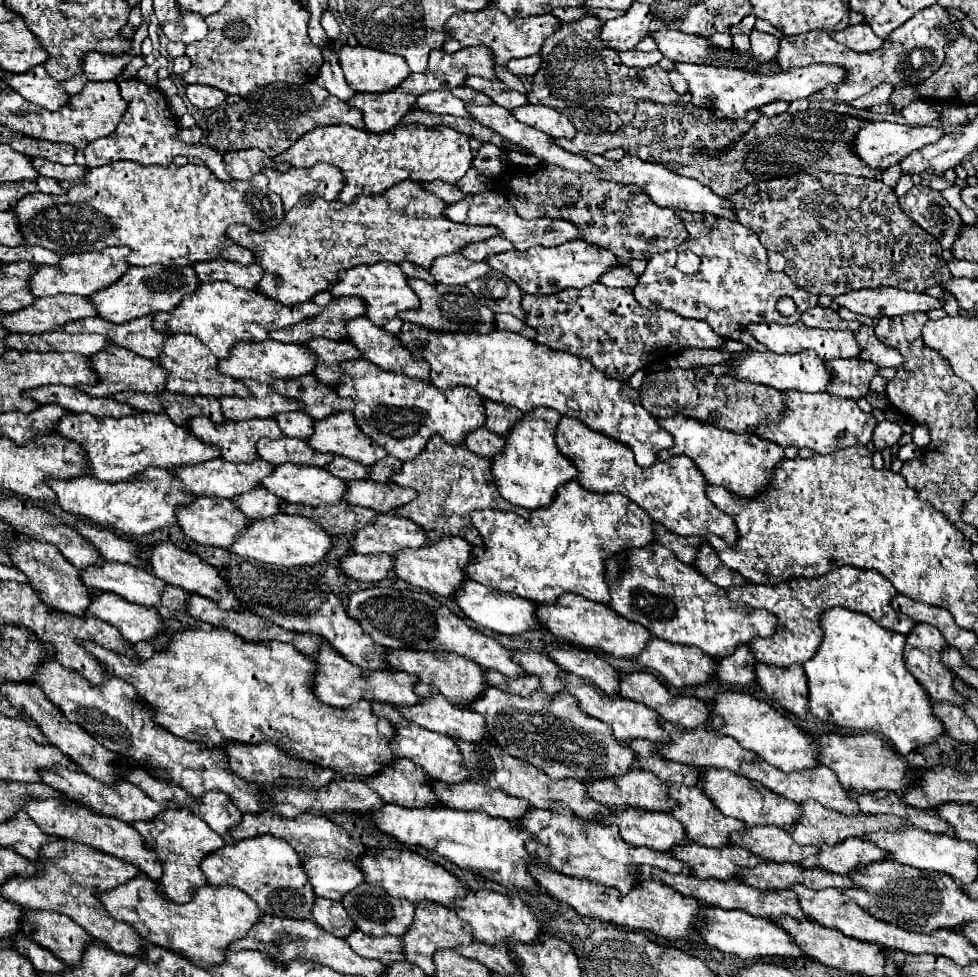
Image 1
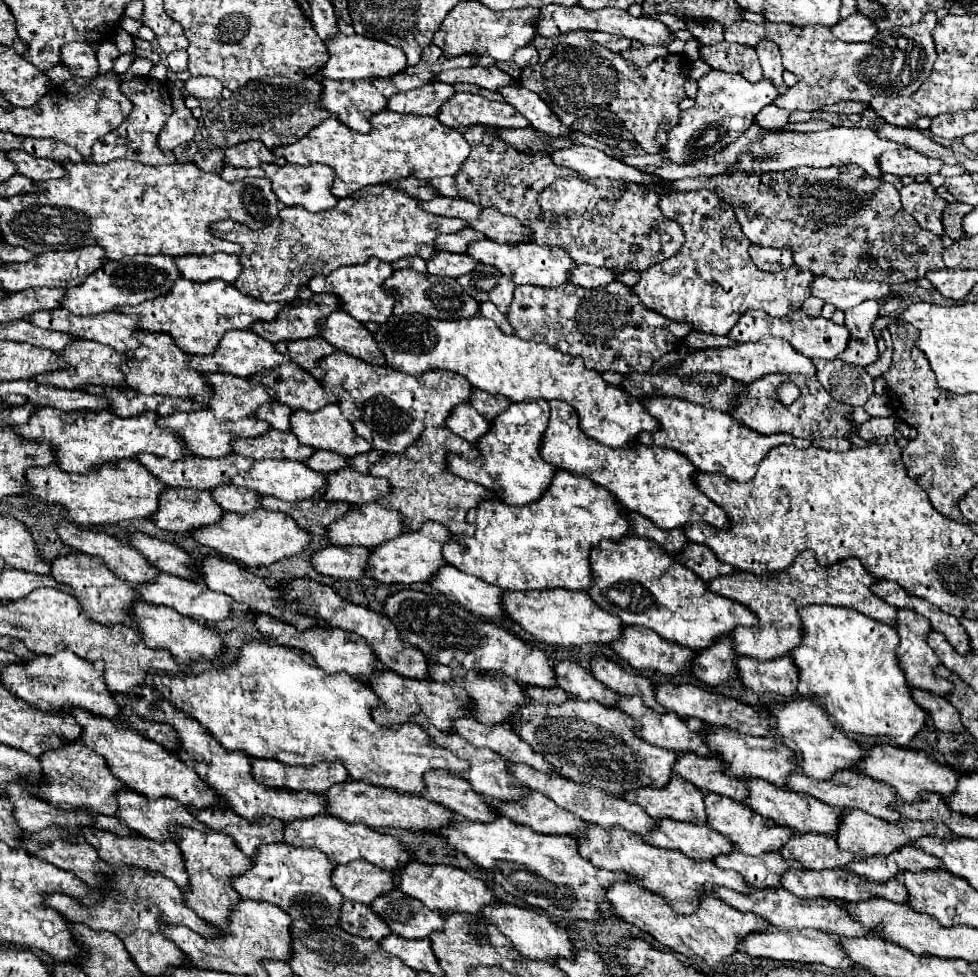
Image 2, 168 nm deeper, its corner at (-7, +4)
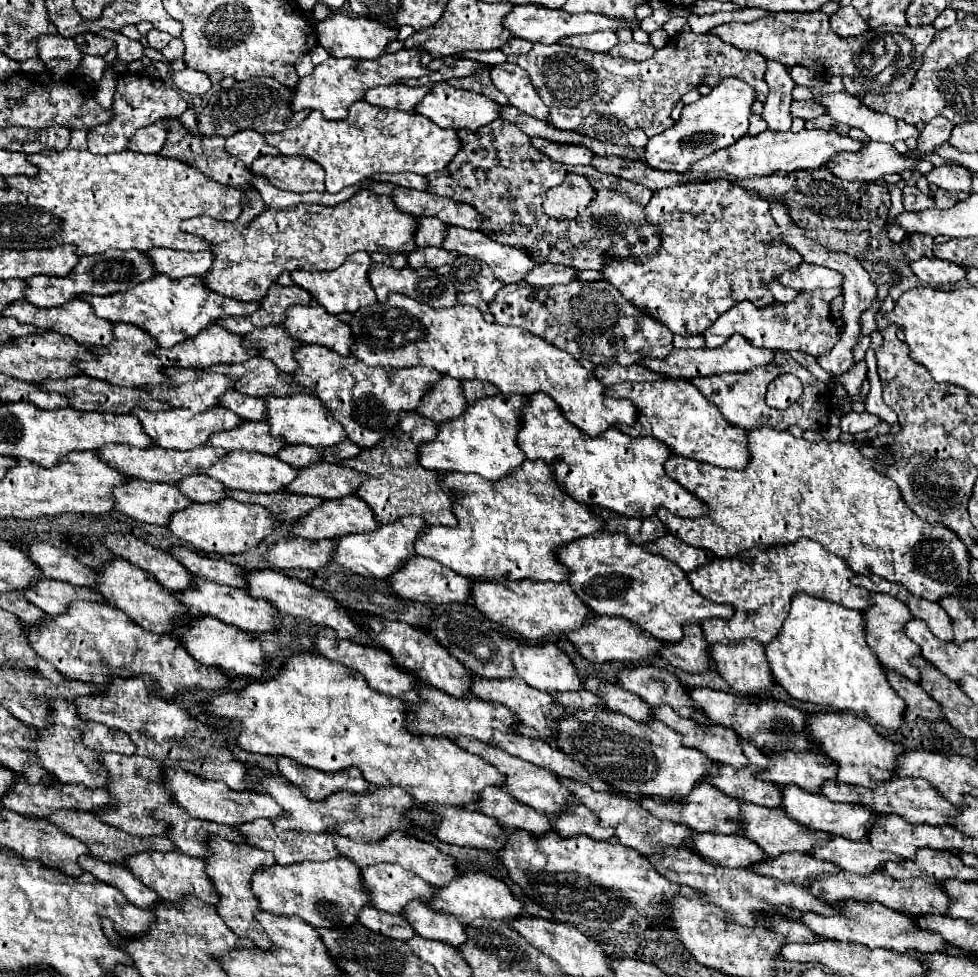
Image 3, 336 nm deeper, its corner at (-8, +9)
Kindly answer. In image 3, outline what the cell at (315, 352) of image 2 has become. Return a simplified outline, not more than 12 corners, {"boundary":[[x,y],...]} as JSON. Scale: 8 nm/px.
{"boundary":[[272,325],[246,333],[284,373],[296,371],[294,341]]}

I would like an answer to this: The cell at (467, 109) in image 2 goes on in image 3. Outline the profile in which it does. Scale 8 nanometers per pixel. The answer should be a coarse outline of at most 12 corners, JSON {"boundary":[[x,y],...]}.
{"boundary":[[432,83],[412,113],[438,127],[480,129],[500,105],[474,91]]}

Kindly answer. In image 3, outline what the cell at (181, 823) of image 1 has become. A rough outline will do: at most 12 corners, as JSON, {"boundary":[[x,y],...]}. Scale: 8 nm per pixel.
{"boundary":[[208,841],[220,917],[260,949],[272,941],[254,917],[252,875],[276,865],[268,851]]}

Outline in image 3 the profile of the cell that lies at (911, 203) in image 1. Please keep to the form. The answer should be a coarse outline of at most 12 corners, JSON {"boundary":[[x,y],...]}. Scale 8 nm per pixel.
{"boundary":[[904,187],[904,209],[924,211],[934,207],[934,199],[918,187]]}

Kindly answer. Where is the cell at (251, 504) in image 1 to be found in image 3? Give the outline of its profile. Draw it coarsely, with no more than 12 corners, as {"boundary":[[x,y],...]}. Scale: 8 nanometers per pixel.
{"boundary":[[202,473],[176,487],[194,503],[226,497],[226,487]]}

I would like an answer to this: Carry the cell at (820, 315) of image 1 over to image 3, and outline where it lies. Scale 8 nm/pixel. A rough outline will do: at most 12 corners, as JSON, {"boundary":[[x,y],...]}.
{"boundary":[[768,283],[768,291],[776,301],[788,303],[798,295],[794,289]]}

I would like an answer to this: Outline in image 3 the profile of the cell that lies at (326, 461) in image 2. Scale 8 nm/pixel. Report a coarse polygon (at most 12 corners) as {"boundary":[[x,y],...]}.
{"boundary":[[288,445],[276,453],[296,469],[322,461],[322,451]]}

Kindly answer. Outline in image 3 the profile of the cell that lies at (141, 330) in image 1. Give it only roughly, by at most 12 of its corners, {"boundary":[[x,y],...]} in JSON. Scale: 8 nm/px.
{"boundary":[[14,301],[4,317],[80,345],[110,345],[112,323],[82,301],[42,309]]}

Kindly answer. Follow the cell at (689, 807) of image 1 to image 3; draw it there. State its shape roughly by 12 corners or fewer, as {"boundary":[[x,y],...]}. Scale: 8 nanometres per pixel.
{"boundary":[[742,803],[744,835],[768,857],[810,855],[830,833],[782,809]]}

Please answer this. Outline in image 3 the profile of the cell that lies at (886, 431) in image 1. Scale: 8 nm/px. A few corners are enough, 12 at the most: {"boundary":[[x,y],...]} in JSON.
{"boundary":[[850,411],[840,429],[854,435],[872,429],[880,419],[872,413]]}

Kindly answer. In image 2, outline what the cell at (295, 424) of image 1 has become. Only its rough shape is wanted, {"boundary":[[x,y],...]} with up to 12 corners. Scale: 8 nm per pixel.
{"boundary":[[279,402],[259,406],[257,418],[275,430],[289,430],[291,408]]}

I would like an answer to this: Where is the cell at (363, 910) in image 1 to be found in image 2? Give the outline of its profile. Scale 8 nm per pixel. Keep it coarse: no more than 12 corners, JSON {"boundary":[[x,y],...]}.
{"boundary":[[391,890],[371,904],[403,938],[427,938],[443,916]]}

